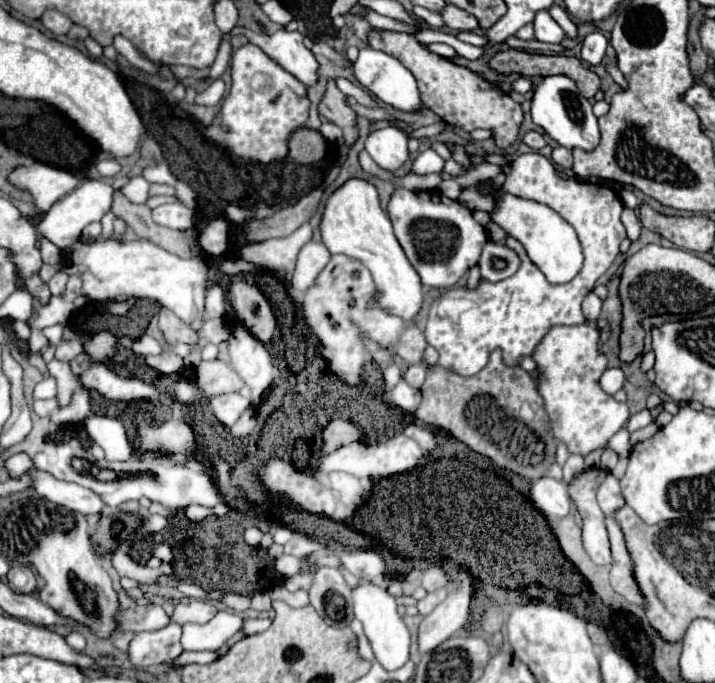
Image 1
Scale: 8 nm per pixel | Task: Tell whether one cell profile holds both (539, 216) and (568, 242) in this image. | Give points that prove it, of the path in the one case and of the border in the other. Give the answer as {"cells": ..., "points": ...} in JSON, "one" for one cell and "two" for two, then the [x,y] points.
{"cells":"one","points":[[554,230]]}

